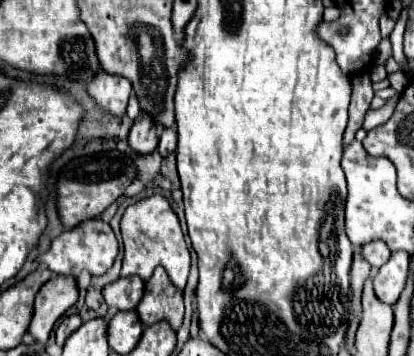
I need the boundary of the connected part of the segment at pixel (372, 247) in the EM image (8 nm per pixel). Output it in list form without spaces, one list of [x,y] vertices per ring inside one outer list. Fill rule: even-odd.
[[[371,242],[369,246],[363,246],[363,248],[361,248],[361,254],[363,254],[363,258],[365,258],[373,268],[381,268],[381,266],[389,260],[389,256],[391,256],[391,252],[389,252],[389,248],[385,246],[385,242]]]

